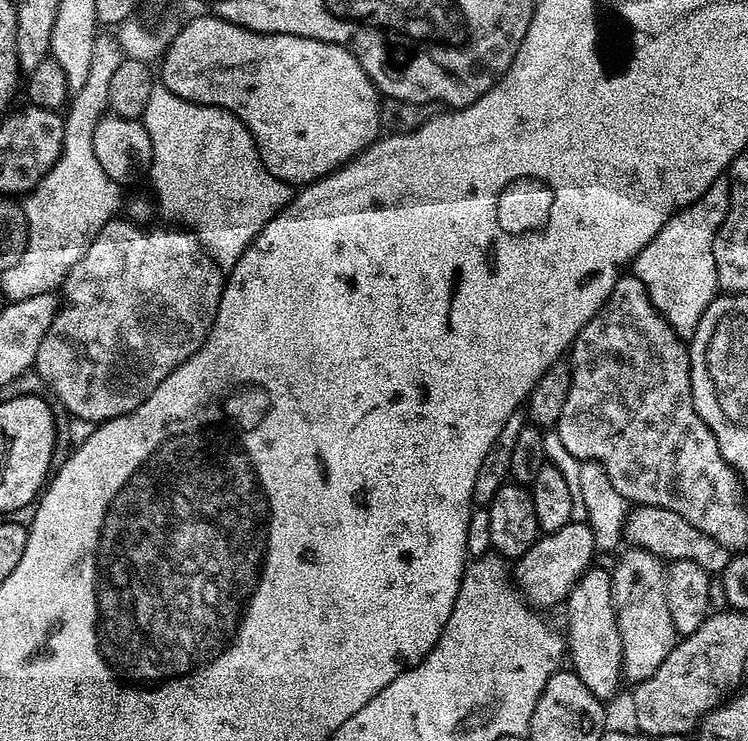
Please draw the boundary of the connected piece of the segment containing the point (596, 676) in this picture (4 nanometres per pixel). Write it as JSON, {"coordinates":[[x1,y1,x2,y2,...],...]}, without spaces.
{"coordinates":[[593,566,584,572,578,582,570,590,566,601,568,608,568,632,566,628,566,648,570,653,570,668,582,682,586,682,586,688,598,699,608,702,622,685,624,663,622,662,622,638,618,634,618,622,616,621,616,607,612,601,612,574,607,567]]}

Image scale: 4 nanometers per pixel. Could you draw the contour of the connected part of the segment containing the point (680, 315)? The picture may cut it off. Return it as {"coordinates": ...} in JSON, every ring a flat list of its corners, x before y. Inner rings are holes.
{"coordinates":[[727,175,719,176,702,194,702,198,686,206,681,212,675,212,650,238,650,242,632,261,631,271,646,286,646,294,650,302,666,318,681,340,691,341,698,330,698,322,702,322,702,314,706,306,718,294,716,267,714,266,714,238,722,226,730,206,730,190,732,189]]}

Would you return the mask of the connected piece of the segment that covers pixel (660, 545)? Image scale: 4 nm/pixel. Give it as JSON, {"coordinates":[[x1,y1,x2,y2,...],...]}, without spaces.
{"coordinates":[[635,505,624,518,622,536,631,547,646,550,665,562,673,560,698,562,698,566,702,566,702,570,706,570,709,574,723,573,730,559,730,550,722,546,722,542,710,538,710,534,702,534,698,526,690,526,690,522,682,518,682,514,674,514,674,510,666,510,662,506]]}

